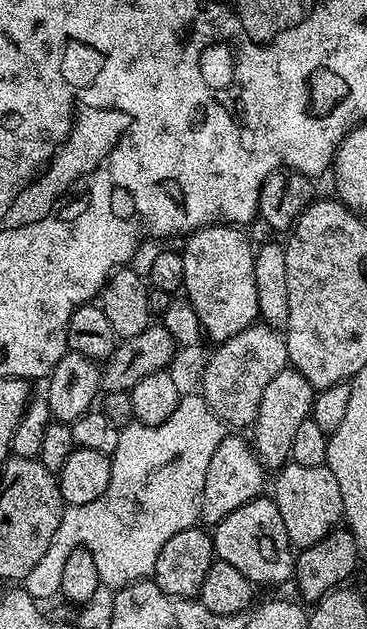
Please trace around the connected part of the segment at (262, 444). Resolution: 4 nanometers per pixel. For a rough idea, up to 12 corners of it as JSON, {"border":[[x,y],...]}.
{"border":[[289,366],[268,382],[252,425],[267,469],[290,460],[316,390]]}

